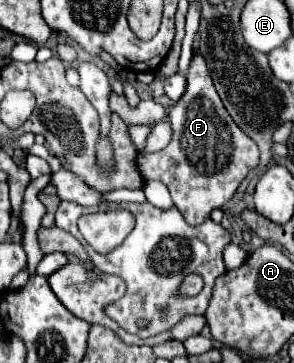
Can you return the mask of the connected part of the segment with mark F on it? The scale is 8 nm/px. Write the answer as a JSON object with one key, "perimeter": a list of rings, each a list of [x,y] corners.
{"perimeter":[[[200,54],[192,56],[186,78],[188,88],[184,96],[168,112],[168,122],[172,126],[170,144],[160,152],[140,154],[138,162],[142,176],[146,180],[160,180],[166,184],[184,220],[198,226],[210,218],[212,210],[222,208],[236,194],[248,172],[258,166],[258,146],[226,112]]]}

